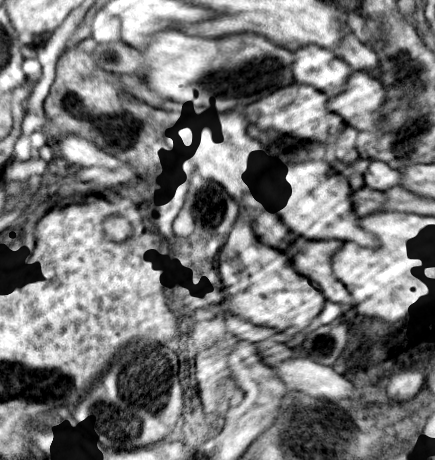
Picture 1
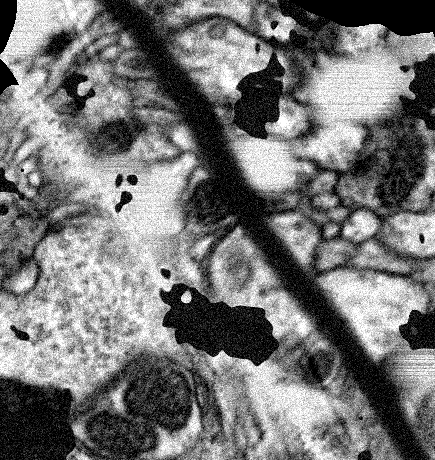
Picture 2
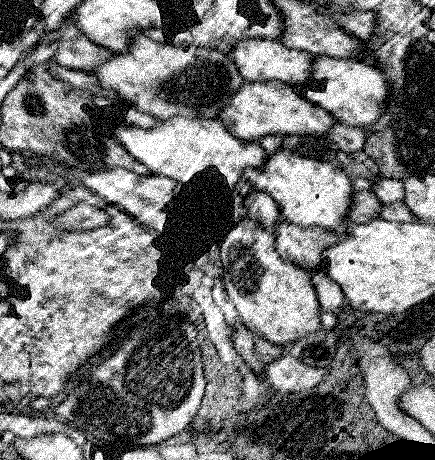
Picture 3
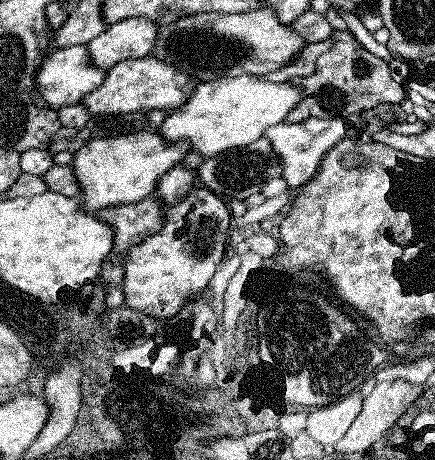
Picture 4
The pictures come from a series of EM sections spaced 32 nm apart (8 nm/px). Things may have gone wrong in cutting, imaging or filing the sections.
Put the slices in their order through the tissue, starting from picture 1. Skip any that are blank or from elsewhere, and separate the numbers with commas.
1, 2, 4, 3

